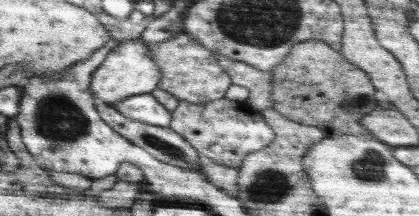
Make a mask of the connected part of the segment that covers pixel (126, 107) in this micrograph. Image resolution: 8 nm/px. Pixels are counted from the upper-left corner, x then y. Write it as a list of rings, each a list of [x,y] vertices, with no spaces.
[[[151,93],[132,95],[116,101],[114,103],[106,103],[119,112],[148,125],[170,127],[171,111],[168,111]]]

